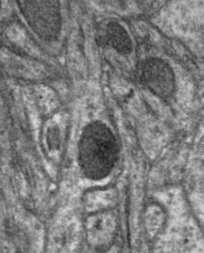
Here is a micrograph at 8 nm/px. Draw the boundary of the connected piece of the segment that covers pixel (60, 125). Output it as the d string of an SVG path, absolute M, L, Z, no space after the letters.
M61 107L43 121L41 144L46 156L57 166L63 160L69 125L70 112L66 107Z

